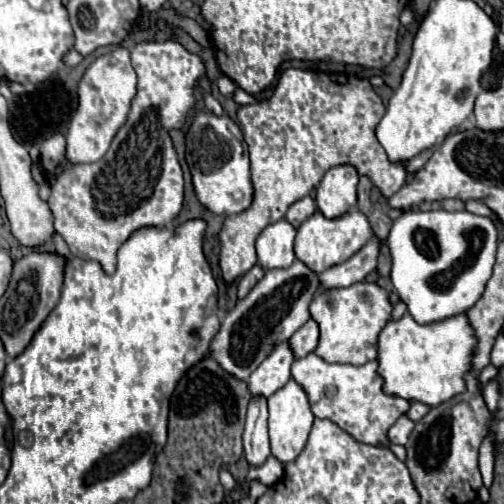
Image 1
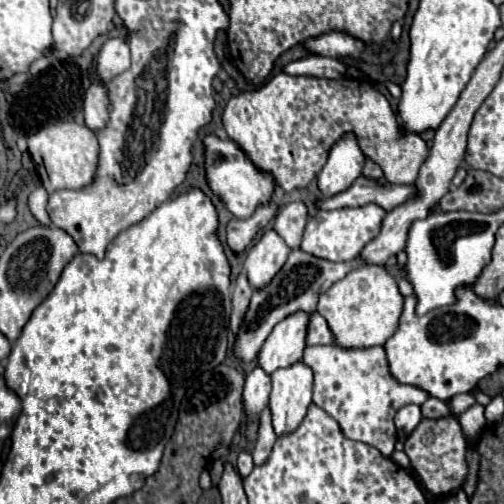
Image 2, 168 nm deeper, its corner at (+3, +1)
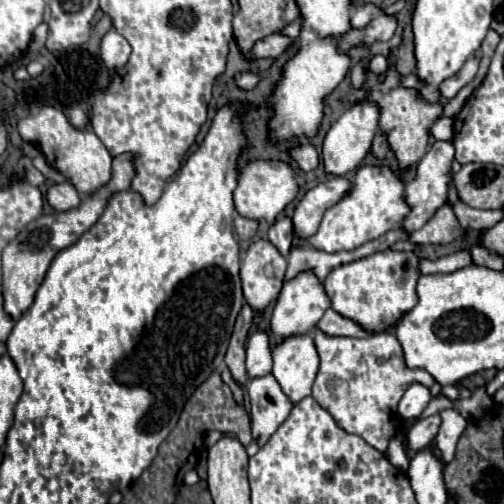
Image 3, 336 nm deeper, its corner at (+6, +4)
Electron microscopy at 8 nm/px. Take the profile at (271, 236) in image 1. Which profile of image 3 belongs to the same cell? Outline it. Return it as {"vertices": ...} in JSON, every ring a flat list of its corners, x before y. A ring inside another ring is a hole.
{"vertices":[[257,239,241,261,243,297,253,309,265,309,279,297,287,269,287,259,267,241]]}

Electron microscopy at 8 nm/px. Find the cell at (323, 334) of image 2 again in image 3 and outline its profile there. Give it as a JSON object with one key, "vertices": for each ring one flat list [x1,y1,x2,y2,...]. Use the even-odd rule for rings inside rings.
{"vertices":[[329,309,319,325,317,325,323,333,327,335,345,335,345,337,371,337,371,331,361,331,361,327,357,327,357,323,353,323,353,319,345,319,343,315,337,315,337,311]]}

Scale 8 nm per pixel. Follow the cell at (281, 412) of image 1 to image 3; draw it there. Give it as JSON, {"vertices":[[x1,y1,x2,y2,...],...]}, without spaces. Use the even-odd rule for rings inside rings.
{"vertices":[[309,333,285,337,273,347,273,375,293,403,311,395,317,369,319,355]]}

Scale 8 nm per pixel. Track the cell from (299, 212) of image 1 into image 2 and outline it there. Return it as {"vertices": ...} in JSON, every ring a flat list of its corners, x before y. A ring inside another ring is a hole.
{"vertices":[[290,202,280,208,274,228,290,248,298,248,302,242,302,232,304,232,306,220,308,220,306,204,304,202]]}

